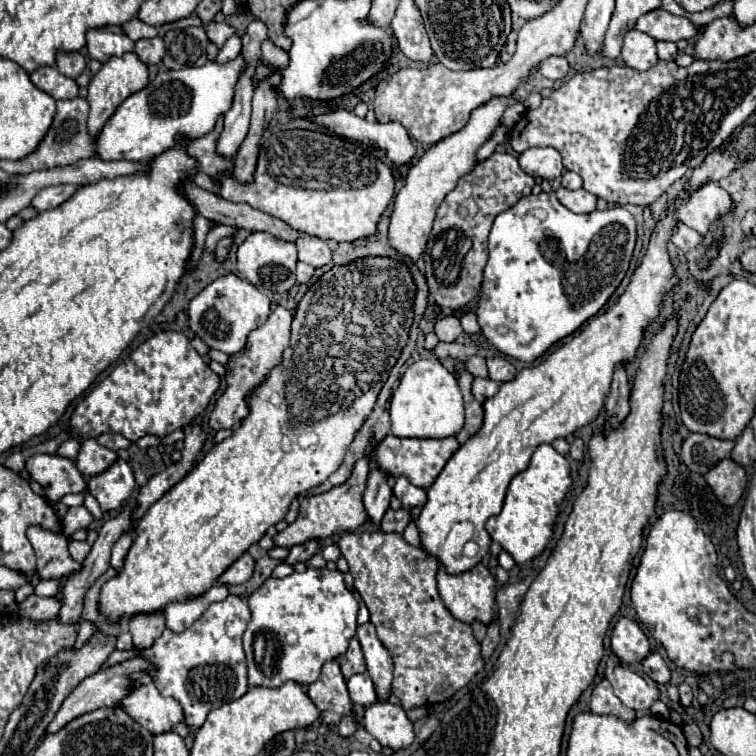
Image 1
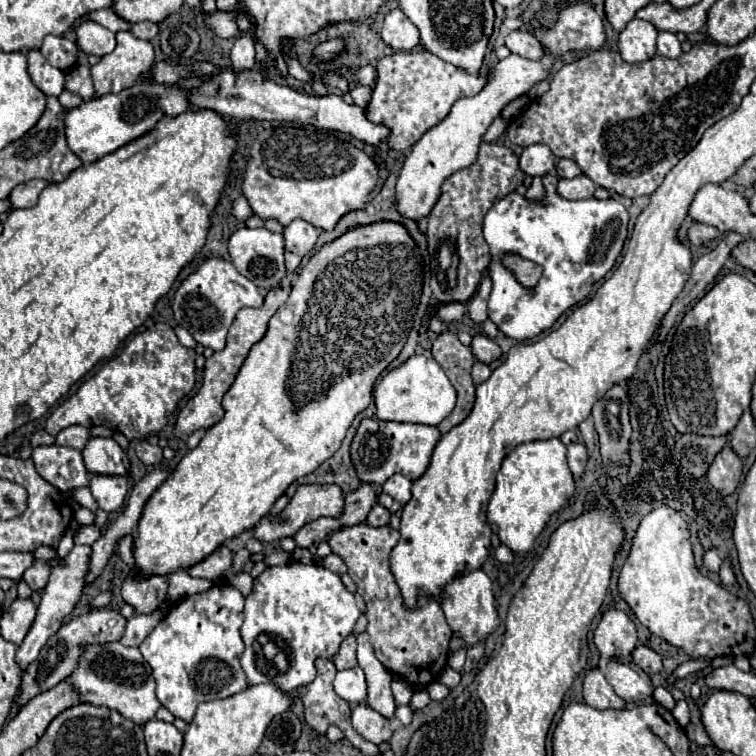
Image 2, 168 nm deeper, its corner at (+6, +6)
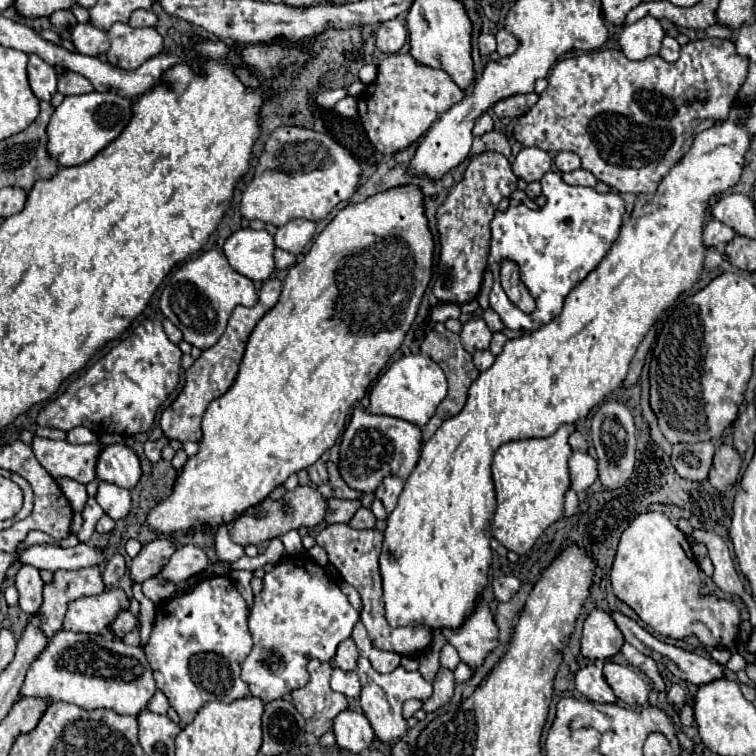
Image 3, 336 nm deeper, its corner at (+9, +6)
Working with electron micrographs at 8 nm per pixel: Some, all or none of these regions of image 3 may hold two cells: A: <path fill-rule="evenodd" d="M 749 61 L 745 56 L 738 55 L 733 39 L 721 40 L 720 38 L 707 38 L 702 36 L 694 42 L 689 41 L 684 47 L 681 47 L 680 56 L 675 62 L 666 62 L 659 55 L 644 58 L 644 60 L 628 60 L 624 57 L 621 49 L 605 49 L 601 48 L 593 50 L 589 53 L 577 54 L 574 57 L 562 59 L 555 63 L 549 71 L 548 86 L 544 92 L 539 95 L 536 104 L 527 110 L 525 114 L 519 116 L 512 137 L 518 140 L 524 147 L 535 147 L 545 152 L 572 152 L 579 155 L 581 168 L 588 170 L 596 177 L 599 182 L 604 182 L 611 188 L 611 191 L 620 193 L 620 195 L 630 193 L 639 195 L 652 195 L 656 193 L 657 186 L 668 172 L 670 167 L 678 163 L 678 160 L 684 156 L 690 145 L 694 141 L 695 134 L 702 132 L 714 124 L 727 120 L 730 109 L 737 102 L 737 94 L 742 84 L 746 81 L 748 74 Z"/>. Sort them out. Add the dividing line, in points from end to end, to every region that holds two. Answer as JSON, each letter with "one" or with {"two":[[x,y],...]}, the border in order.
{"A":"one"}

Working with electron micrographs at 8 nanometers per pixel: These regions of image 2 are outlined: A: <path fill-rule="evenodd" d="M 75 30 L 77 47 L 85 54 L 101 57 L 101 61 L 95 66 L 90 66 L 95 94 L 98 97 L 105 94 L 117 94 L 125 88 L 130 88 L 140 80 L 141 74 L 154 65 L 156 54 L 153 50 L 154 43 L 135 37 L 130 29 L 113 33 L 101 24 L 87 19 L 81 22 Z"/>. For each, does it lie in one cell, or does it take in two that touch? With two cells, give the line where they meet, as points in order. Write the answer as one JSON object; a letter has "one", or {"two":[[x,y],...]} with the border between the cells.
{"A":{"two":[[115,33],[114,48],[101,57]]}}

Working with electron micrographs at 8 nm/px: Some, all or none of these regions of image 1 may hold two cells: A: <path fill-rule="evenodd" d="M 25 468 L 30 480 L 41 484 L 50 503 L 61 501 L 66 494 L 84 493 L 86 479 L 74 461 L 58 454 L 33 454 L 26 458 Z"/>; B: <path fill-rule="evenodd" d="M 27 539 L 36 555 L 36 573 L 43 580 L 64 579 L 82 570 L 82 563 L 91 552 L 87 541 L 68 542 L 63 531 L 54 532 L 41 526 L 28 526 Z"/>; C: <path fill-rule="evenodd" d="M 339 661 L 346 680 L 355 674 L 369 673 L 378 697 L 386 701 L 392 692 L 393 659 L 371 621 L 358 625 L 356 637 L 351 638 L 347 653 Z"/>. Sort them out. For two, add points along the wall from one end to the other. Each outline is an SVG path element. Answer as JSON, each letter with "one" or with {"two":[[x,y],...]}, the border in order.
{"A":"one","B":{"two":[[68,542],[68,553],[81,563]]},"C":{"two":[[356,637],[360,643],[366,672]]}}

